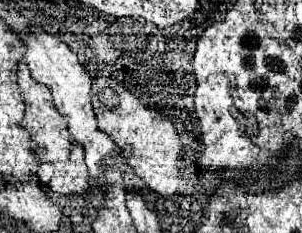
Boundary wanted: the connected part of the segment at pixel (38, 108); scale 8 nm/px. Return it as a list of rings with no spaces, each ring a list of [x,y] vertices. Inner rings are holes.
[[[22,62],[18,64],[18,86],[20,86],[22,98],[24,98],[24,102],[26,102],[22,128],[28,130],[30,136],[32,136],[32,142],[34,142],[34,146],[36,146],[34,156],[36,156],[40,162],[68,160],[70,148],[72,148],[72,138],[70,138],[70,132],[68,132],[68,128],[66,128],[66,120],[62,120],[58,108],[54,106],[52,92],[50,92],[44,84],[38,84],[36,80],[32,80],[28,66],[22,64]]]

